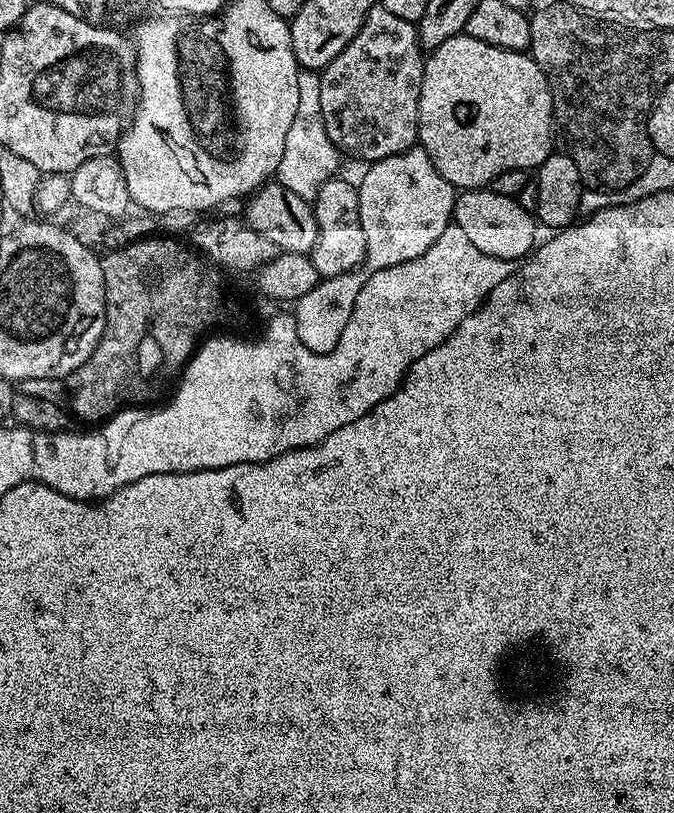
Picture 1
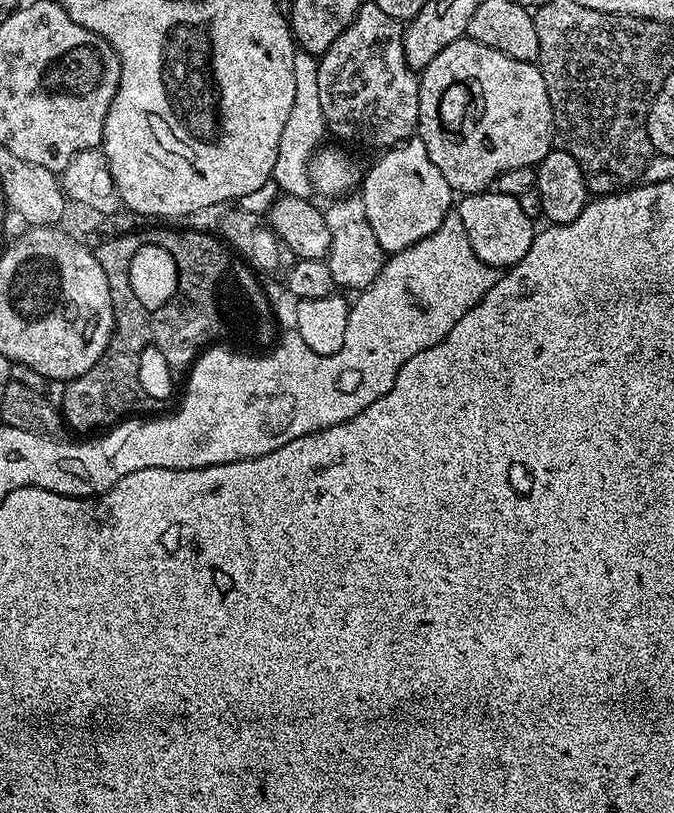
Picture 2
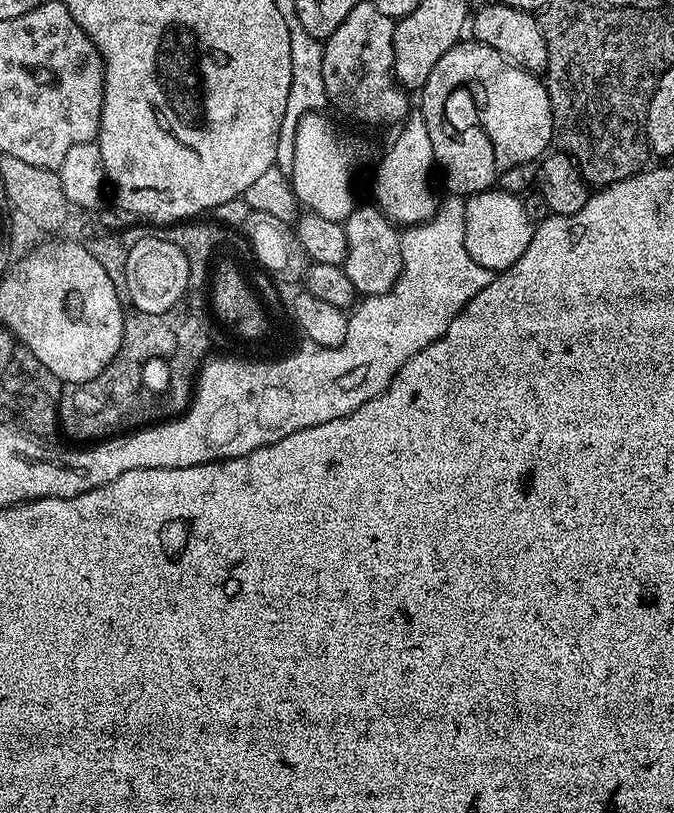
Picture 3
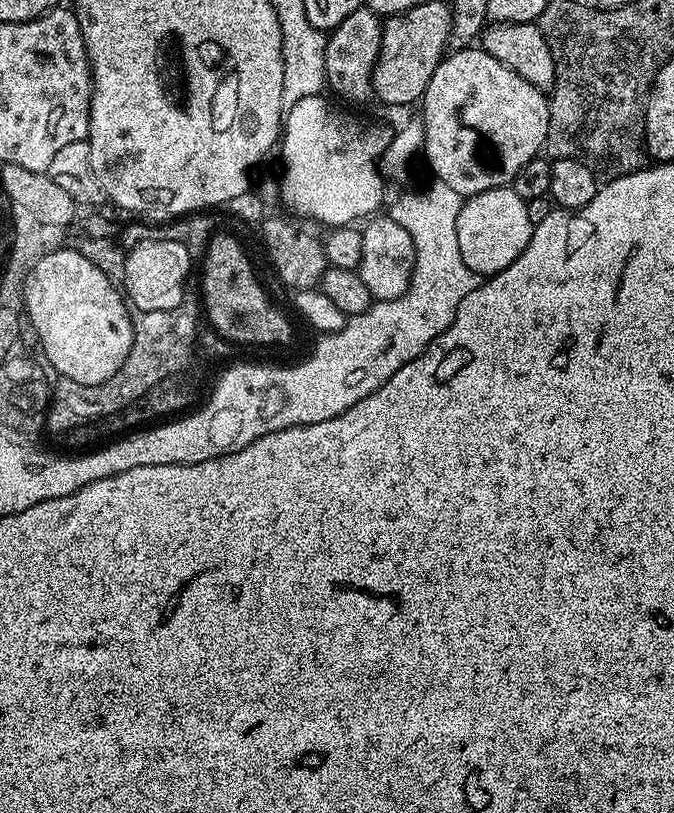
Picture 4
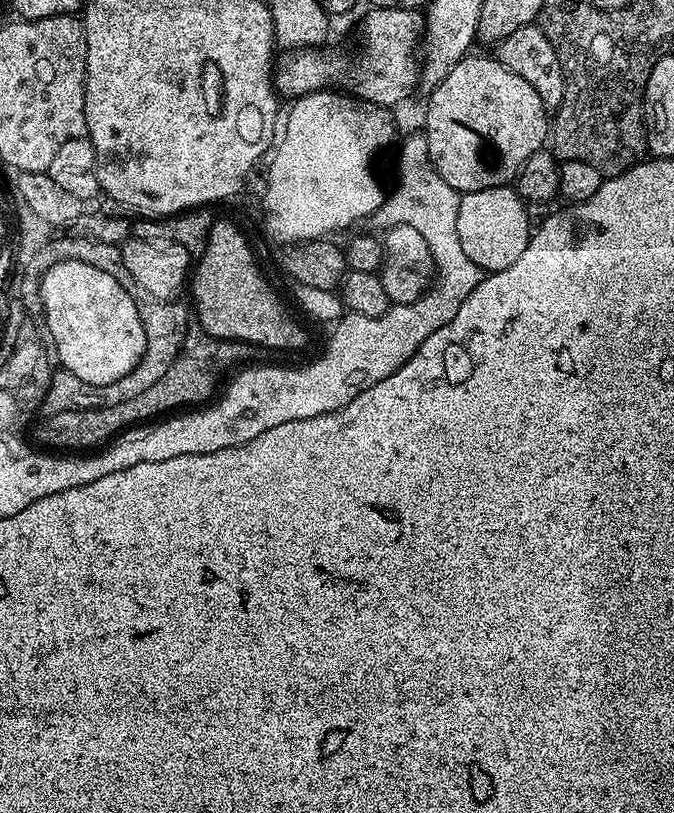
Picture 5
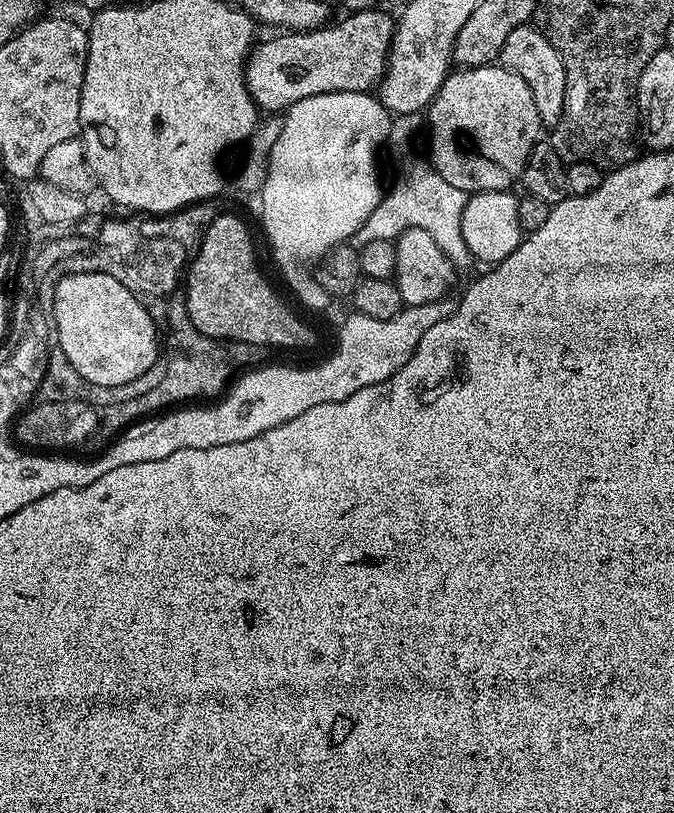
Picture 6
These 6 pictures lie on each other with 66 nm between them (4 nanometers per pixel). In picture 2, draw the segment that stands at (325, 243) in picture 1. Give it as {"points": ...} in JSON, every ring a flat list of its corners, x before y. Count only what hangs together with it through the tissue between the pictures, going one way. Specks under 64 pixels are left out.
{"points":[[344,194,333,199,329,204,332,205,326,208,326,215,332,245,328,248,326,259,330,266,330,274,341,289,344,287,363,290,374,282,374,278,382,270,386,259,386,253,382,250,382,246,366,218,364,197,360,194]]}

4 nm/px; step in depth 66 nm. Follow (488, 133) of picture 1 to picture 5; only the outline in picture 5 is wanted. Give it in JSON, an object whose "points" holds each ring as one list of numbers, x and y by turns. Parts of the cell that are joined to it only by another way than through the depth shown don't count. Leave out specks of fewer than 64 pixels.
{"points":[[469,54,452,67,437,88,431,89,428,109,424,112,422,131,428,139,432,165,461,194,511,185,520,174,520,167,539,148,545,147,550,136,550,116,542,98,524,79,518,78,491,55]]}

